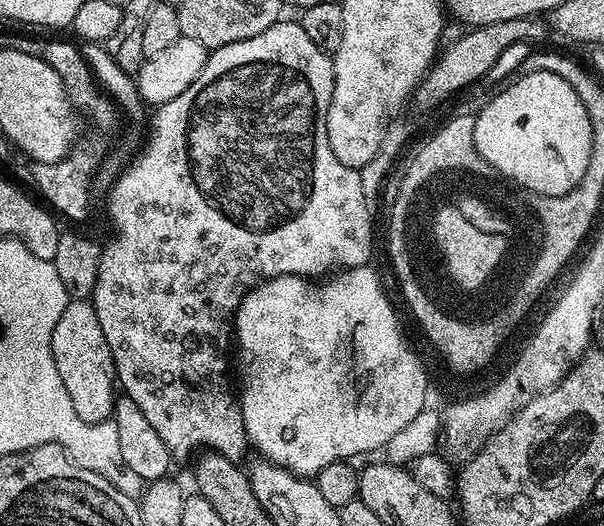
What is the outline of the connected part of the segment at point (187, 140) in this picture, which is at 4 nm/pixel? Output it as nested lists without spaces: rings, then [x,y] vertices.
[[[280,21],[265,29],[265,33],[257,33],[257,37],[214,48],[208,54],[201,73],[197,73],[197,81],[193,81],[193,85],[189,85],[189,89],[185,89],[181,97],[173,97],[173,101],[158,104],[156,111],[159,112],[151,119],[151,136],[147,139],[143,159],[137,160],[128,171],[126,168],[106,196],[111,223],[119,236],[109,240],[107,247],[105,243],[102,248],[97,281],[89,301],[97,313],[97,321],[101,321],[101,333],[105,333],[109,353],[113,353],[115,378],[122,394],[132,399],[141,413],[145,413],[149,425],[153,425],[157,437],[161,437],[165,449],[169,449],[172,460],[190,460],[196,453],[206,449],[227,457],[233,463],[242,464],[247,451],[249,452],[247,430],[241,409],[237,406],[237,395],[234,390],[231,392],[231,379],[227,376],[227,350],[230,347],[232,350],[233,347],[235,310],[240,301],[254,287],[258,287],[261,281],[282,275],[312,277],[322,267],[333,267],[327,259],[361,257],[363,195],[357,194],[357,181],[349,177],[349,167],[333,157],[325,129],[334,80],[335,65],[332,56],[309,41],[309,33],[305,33],[302,22],[299,21]]]

